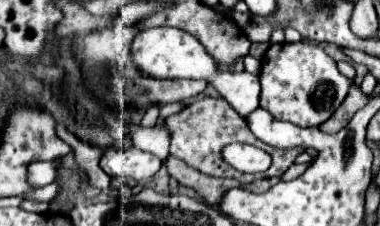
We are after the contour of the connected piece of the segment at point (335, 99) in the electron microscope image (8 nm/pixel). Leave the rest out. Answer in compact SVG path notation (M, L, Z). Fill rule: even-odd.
M294 42L294 44L272 44L262 60L260 68L260 106L270 110L278 120L292 122L296 126L320 126L332 112L342 104L342 98L348 94L350 80L342 76L336 68L336 62L314 42Z

